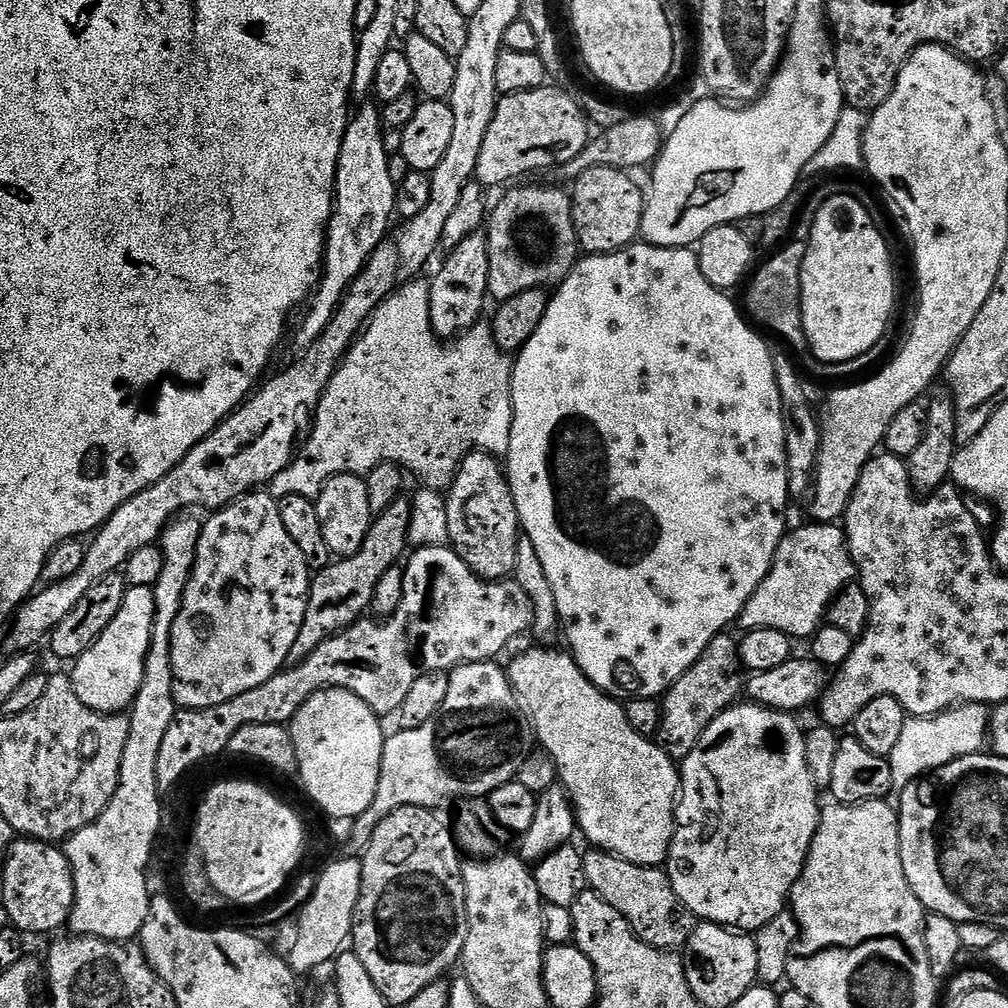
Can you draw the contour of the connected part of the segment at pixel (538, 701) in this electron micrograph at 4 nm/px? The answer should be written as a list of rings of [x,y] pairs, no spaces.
[[[536,646],[529,652],[524,652],[521,656],[516,656],[512,660],[512,665],[507,665],[506,671],[508,680],[514,686],[517,696],[520,697],[534,729],[535,739],[539,747],[552,755],[552,761],[556,764],[556,775],[559,783],[568,791],[568,797],[572,800],[572,806],[576,810],[576,822],[579,831],[584,832],[584,836],[589,840],[591,847],[596,850],[603,850],[612,853],[613,856],[621,856],[623,860],[629,860],[631,864],[637,864],[643,868],[654,868],[663,865],[668,858],[668,851],[672,845],[672,836],[676,832],[676,802],[680,790],[680,774],[677,765],[665,754],[660,745],[653,742],[649,737],[638,734],[634,726],[624,713],[624,704],[621,701],[608,696],[598,686],[594,686],[582,674],[582,670],[572,661],[571,655],[567,651],[551,652],[548,646]]]

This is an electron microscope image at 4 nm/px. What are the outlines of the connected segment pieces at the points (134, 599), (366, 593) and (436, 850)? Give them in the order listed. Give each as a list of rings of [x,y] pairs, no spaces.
[[[131,586],[114,622],[102,630],[98,642],[90,646],[71,665],[70,679],[74,694],[90,706],[90,710],[120,714],[131,709],[134,698],[142,686],[146,650],[150,650],[150,634],[154,626],[154,594],[146,586]]]
[[[407,499],[396,500],[394,506],[390,506],[390,510],[373,519],[366,534],[366,542],[362,542],[362,550],[358,550],[358,554],[337,559],[311,577],[306,618],[302,618],[302,630],[298,630],[294,650],[290,650],[288,655],[289,665],[301,664],[323,640],[328,640],[334,634],[346,630],[371,609],[378,578],[382,578],[386,570],[397,567],[399,560],[396,559],[400,555],[403,557],[404,548],[409,547],[411,513],[412,506]]]
[[[409,804],[402,806],[398,810],[394,810],[386,818],[382,818],[382,822],[378,822],[378,826],[374,830],[367,848],[363,849],[362,852],[362,890],[360,891],[354,922],[352,923],[350,948],[362,962],[362,966],[366,966],[366,974],[370,974],[374,986],[378,986],[382,998],[386,998],[386,1002],[390,1006],[403,1006],[406,1002],[410,1002],[410,998],[418,998],[418,994],[422,994],[422,990],[426,990],[426,986],[430,986],[435,980],[445,979],[449,975],[447,972],[455,964],[457,967],[464,955],[466,934],[468,933],[468,915],[466,914],[464,869],[462,867],[462,859],[460,860],[462,852],[457,845],[453,829],[449,825],[447,828],[436,815],[437,813],[430,808],[419,808]]]

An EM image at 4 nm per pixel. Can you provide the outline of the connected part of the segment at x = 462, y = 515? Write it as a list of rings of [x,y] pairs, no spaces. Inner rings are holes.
[[[469,452],[468,457],[460,463],[451,488],[447,489],[446,499],[448,502],[446,518],[450,522],[450,544],[460,555],[462,562],[466,562],[466,566],[470,566],[470,570],[474,570],[474,574],[478,574],[483,580],[509,579],[514,570],[522,529],[512,491],[508,485],[505,465],[489,452]]]

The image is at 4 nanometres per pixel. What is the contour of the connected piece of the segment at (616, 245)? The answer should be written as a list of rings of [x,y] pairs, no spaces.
[[[595,168],[586,170],[574,182],[576,189],[571,189],[572,197],[572,221],[576,231],[576,241],[580,244],[581,253],[604,256],[608,252],[620,252],[641,235],[644,227],[645,193],[631,180],[627,171],[619,168]]]

